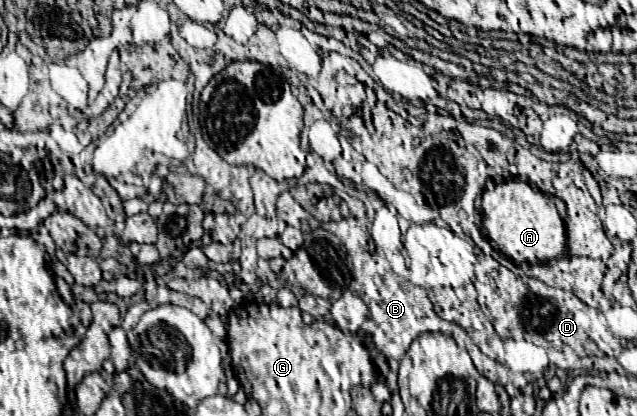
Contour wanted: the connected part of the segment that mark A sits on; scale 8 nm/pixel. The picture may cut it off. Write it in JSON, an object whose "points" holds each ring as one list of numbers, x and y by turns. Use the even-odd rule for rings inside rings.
{"points":[[508,180,486,188,482,194,482,226,488,240,514,264,550,260,566,248,566,228,554,200,522,180]]}

